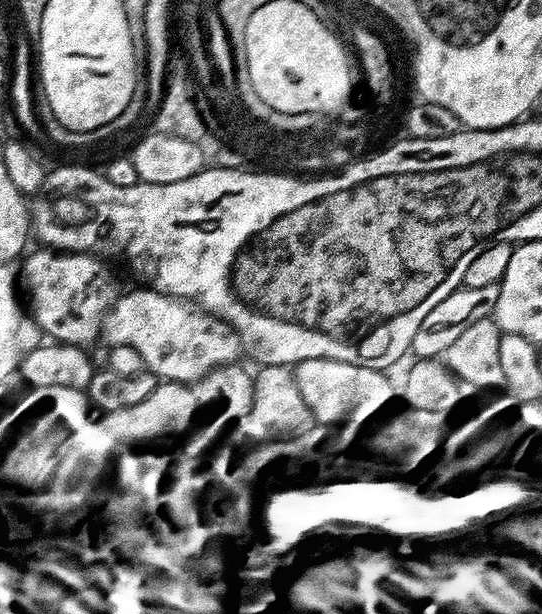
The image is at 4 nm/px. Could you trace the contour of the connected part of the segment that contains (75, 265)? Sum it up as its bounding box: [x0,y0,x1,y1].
[21,250,121,346]

